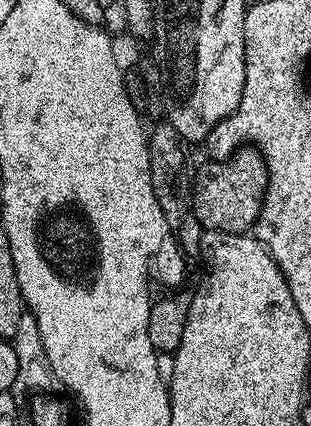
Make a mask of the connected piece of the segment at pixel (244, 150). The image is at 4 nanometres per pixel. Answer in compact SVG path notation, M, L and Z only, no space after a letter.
M253 146L239 147L239 152L225 160L210 160L192 176L190 206L193 219L199 220L206 232L246 234L254 227L262 209L268 186L268 170L262 153Z

